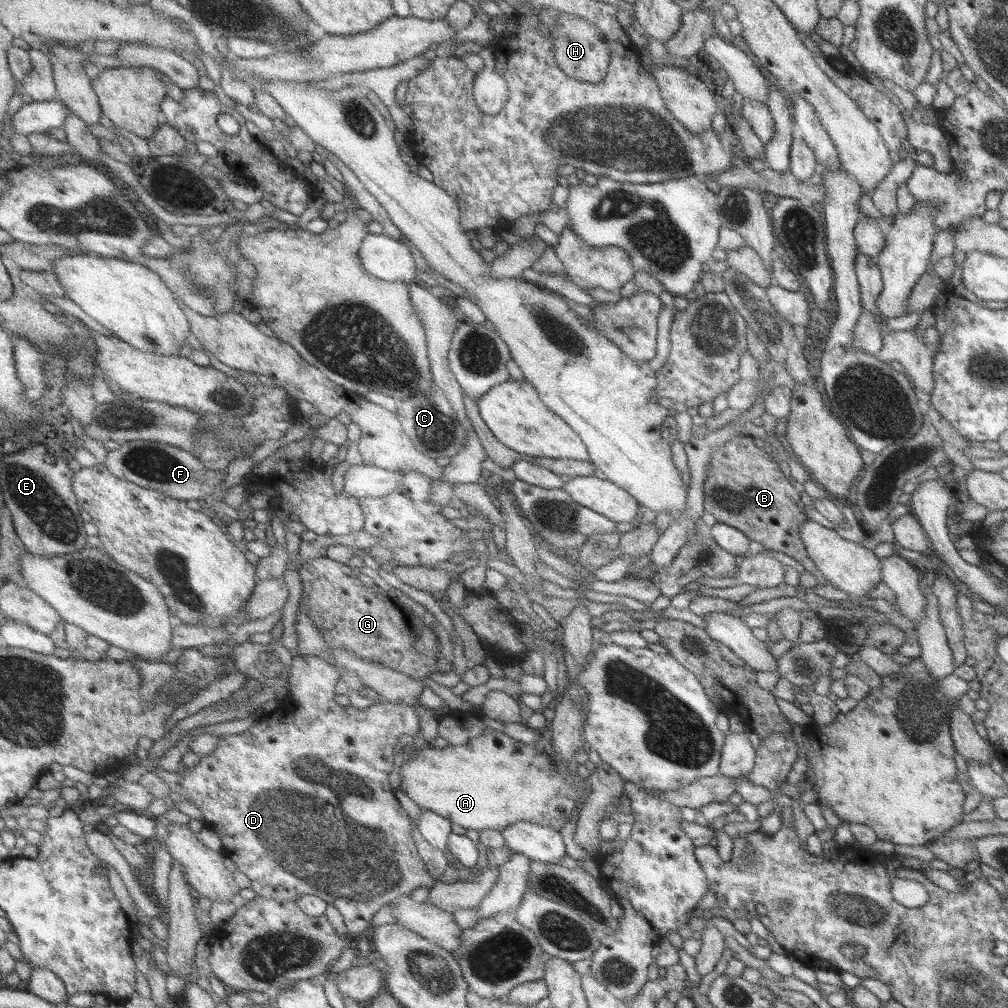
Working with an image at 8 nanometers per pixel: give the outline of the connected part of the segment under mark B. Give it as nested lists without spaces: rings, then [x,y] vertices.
[[[737,433],[714,448],[704,471],[704,512],[709,512],[716,523],[739,530],[750,542],[759,544],[765,552],[777,552],[793,558],[815,577],[817,586],[827,585],[819,570],[807,558],[803,542],[799,538],[799,527],[808,520],[805,516],[806,507],[777,463],[763,448],[755,446],[750,435]]]

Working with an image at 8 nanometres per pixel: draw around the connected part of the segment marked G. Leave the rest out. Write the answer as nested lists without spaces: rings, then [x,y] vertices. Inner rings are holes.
[[[327,557],[305,563],[299,574],[303,593],[298,612],[311,616],[329,646],[349,650],[417,679],[438,672],[441,642],[437,634],[411,608],[404,607],[388,587],[365,586],[357,578],[353,563],[341,564]]]

